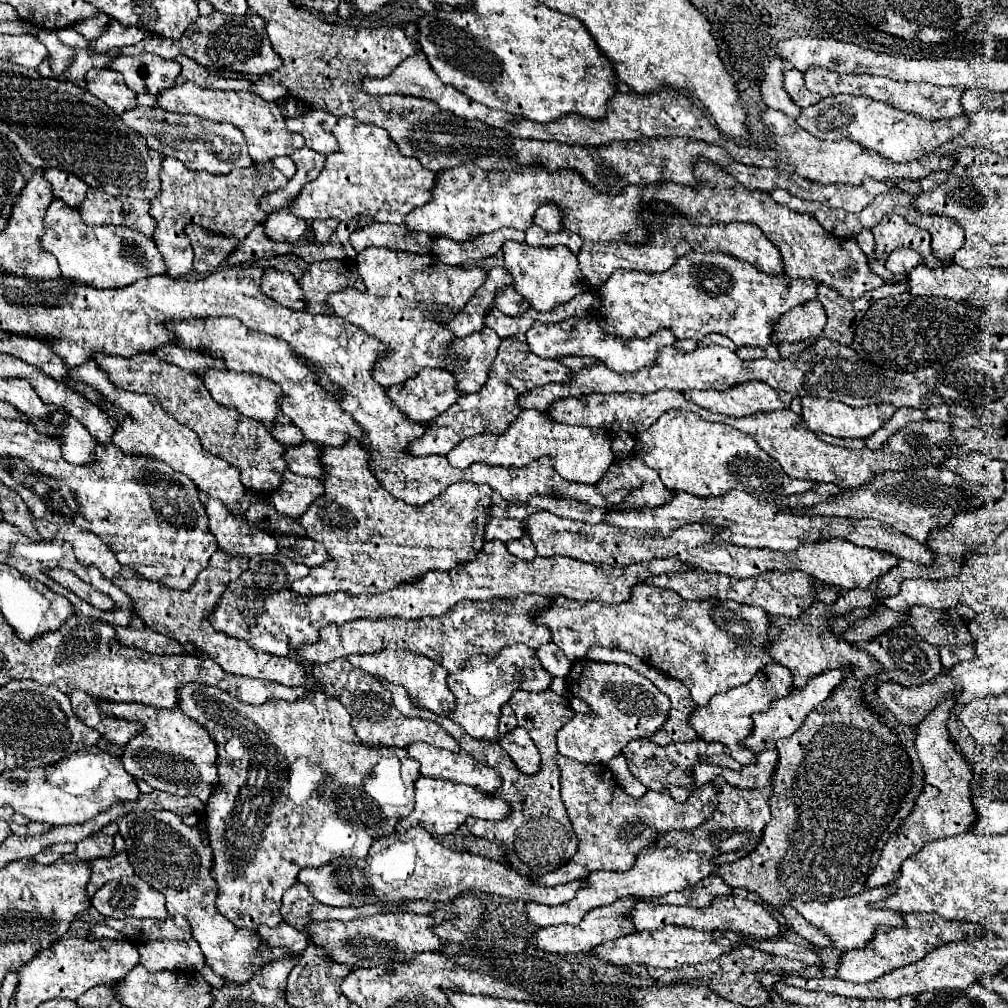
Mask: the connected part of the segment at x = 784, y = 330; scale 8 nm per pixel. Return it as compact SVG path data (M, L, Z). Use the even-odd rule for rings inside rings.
M818 298L804 302L804 306L792 308L780 322L776 322L772 332L772 344L780 342L802 342L810 336L818 336L826 326L826 314Z

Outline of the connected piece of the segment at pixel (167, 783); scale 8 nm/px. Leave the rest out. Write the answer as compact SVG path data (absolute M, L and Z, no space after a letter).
M102 702L102 710L112 716L124 720L138 720L140 724L144 724L144 730L126 744L126 750L122 754L122 762L128 774L134 774L136 778L148 782L154 790L164 790L176 796L196 796L206 806L212 788L220 786L220 778L216 770L216 742L212 742L212 736L208 734L208 730L204 730L204 726L184 716L180 708L160 710L140 702Z

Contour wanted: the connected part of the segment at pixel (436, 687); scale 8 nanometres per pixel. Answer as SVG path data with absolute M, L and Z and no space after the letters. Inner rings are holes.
M380 650L376 654L364 654L364 656L348 656L352 666L362 668L364 672L372 674L372 676L380 676L386 678L392 684L400 684L408 690L410 698L414 702L418 702L422 708L440 714L440 716L448 716L454 710L454 694L448 690L446 686L446 676L448 672L434 660L420 656L420 654L412 654L412 652L402 652L402 650Z

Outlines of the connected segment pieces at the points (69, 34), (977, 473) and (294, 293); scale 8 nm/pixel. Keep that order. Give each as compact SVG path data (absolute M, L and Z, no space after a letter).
M64 28L64 30L58 30L56 34L58 34L60 42L64 42L64 44L68 44L68 46L72 46L72 48L82 48L82 50L88 50L88 52L90 52L88 42L86 42L74 28Z
M968 454L964 458L950 458L942 466L950 468L952 472L960 474L968 482L978 482L978 484L994 484L994 486L1004 486L1002 470L1006 462L1000 460L990 460L984 454Z
M264 270L264 278L260 284L260 290L268 294L268 298L280 302L282 306L290 310L306 310L306 298L298 282L294 280L292 274L288 272L278 272L278 270Z

